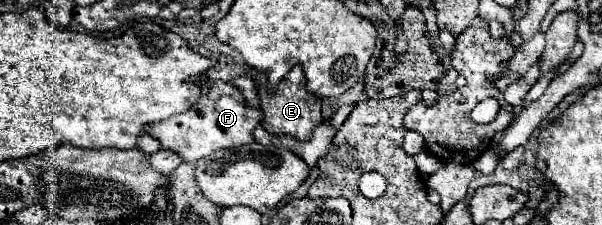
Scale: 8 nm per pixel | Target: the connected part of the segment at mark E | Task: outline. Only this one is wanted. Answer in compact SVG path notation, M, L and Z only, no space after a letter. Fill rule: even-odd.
M300 65L294 66L294 69L287 73L286 77L276 85L274 91L269 91L266 87L267 79L264 73L257 73L254 80L258 87L258 96L260 107L264 111L264 129L272 135L290 135L300 141L308 141L312 137L312 131L324 121L322 119L322 101L320 97L312 95L306 91L306 78Z

